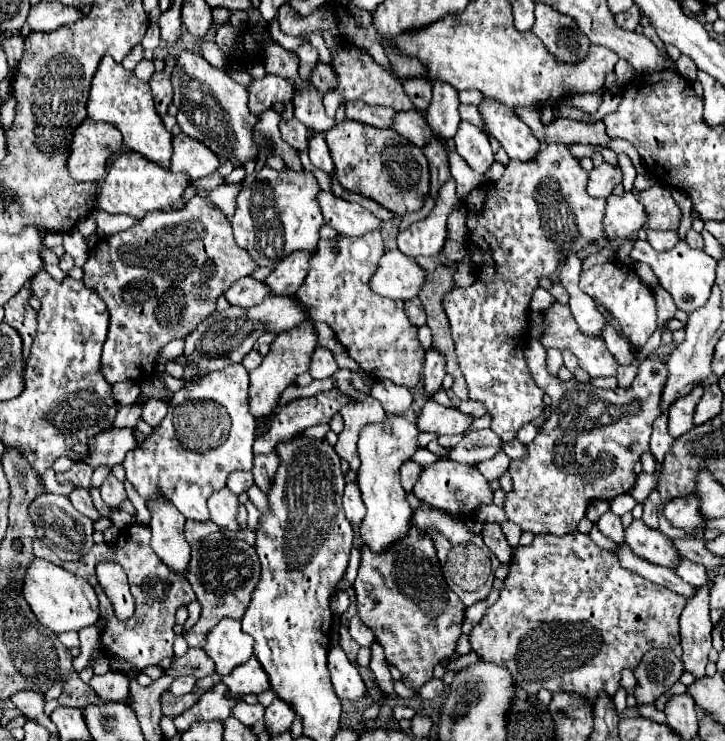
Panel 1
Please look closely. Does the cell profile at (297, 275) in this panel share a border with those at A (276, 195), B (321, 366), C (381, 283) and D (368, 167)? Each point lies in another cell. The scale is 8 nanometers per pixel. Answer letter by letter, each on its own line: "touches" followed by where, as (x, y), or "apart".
A: touches (291, 254)
B: apart
C: apart
D: apart

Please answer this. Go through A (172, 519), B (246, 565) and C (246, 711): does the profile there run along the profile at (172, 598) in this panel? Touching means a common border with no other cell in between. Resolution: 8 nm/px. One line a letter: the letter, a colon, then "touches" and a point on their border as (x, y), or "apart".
A: touches (158, 556)
B: touches (191, 587)
C: apart

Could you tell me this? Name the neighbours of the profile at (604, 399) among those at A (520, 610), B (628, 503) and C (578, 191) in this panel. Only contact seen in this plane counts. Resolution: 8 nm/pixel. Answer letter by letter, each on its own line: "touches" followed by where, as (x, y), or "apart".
A: touches (556, 534)
B: touches (619, 494)
C: touches (530, 369)

